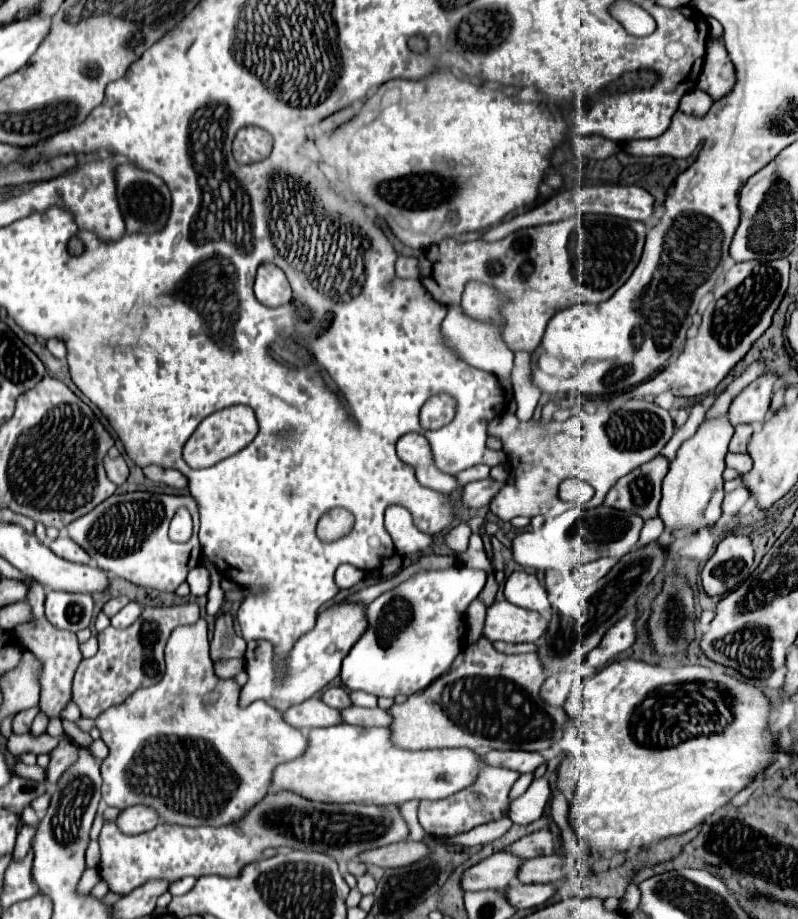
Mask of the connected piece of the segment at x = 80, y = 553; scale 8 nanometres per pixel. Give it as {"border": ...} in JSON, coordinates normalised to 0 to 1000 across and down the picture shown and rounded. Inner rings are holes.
{"border":[[[83,581],[73,583],[70,588],[65,588],[65,590],[60,592],[60,596],[63,596],[70,605],[75,605],[75,607],[80,607],[80,609],[103,612],[103,614],[113,612],[113,605],[110,605],[93,588],[88,588]]]}

